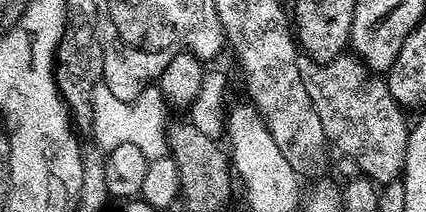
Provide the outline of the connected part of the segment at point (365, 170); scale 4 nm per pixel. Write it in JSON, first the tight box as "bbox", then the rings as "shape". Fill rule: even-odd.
{"bbox":[299,54,409,186],"shape":[[[344,54],[342,56],[338,56],[335,60],[331,60],[328,64],[319,64],[315,60],[310,60],[308,56],[300,55],[299,57],[299,69],[301,70],[301,82],[305,82],[305,90],[309,90],[309,98],[313,98],[313,106],[317,110],[317,114],[321,118],[321,126],[325,130],[325,134],[327,135],[328,141],[332,145],[335,144],[340,148],[341,151],[344,152],[345,155],[348,156],[349,159],[352,160],[353,163],[359,167],[358,171],[362,173],[362,175],[366,176],[367,179],[375,181],[376,185],[384,186],[383,184],[391,184],[400,179],[403,174],[403,163],[405,162],[405,158],[407,157],[407,138],[409,135],[409,120],[407,124],[407,120],[405,117],[404,109],[399,107],[399,103],[395,101],[393,98],[393,94],[389,89],[387,89],[386,79],[382,75],[376,74],[371,71],[370,68],[367,67],[366,64],[363,63],[362,60],[359,59],[358,56],[354,54]]]}

